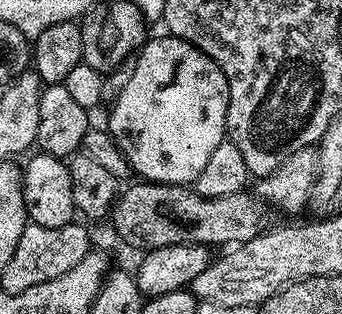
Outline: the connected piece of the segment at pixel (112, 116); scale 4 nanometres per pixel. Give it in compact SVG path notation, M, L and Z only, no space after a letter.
M163 35L164 37L156 37L145 40L135 54L137 66L134 67L134 73L127 80L126 87L111 102L112 110L108 113L108 125L106 124L106 132L116 140L116 146L122 151L122 155L128 160L128 168L133 174L137 173L137 178L144 181L152 181L156 185L187 185L191 186L198 179L198 175L202 175L202 171L206 167L206 162L210 160L210 155L214 155L214 147L218 147L218 143L222 143L226 139L226 111L228 110L228 84L226 83L226 75L222 75L222 71L218 67L218 63L214 63L214 59L210 59L201 49L194 47L190 43L186 43L182 39L171 35Z

